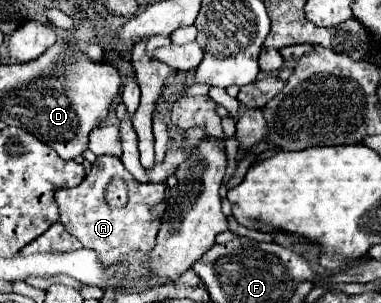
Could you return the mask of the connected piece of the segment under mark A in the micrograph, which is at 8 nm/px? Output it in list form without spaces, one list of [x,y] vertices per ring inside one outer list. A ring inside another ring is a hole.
[[[99,156],[93,164],[87,178],[75,188],[61,188],[55,192],[55,200],[61,212],[61,224],[67,232],[71,232],[85,248],[93,248],[103,262],[117,262],[123,254],[131,250],[151,252],[155,246],[155,236],[159,230],[159,222],[151,216],[151,206],[165,198],[165,184],[141,184],[137,182],[115,156]],[[127,176],[129,200],[121,208],[113,208],[105,200],[107,184],[113,178]]]

